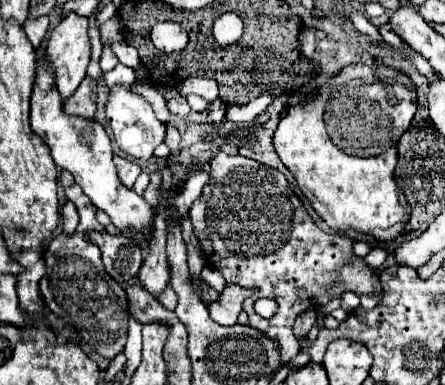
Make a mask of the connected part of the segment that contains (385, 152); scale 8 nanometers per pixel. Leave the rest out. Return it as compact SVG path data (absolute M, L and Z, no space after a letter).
M356 66L330 78L322 92L304 106L290 108L274 136L274 148L282 164L292 172L304 196L332 230L356 230L380 242L392 242L404 228L394 228L408 218L408 202L394 180L398 160L396 144L416 114L416 92L394 80L386 80L388 92L370 92L370 78L358 78Z

